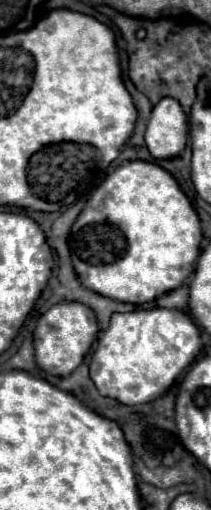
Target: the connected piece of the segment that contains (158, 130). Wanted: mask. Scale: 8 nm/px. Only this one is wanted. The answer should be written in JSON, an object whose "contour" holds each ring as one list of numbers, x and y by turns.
{"contour":[[164,97,152,109,144,139,154,159,170,159,184,149,188,139,188,123,176,99]]}

